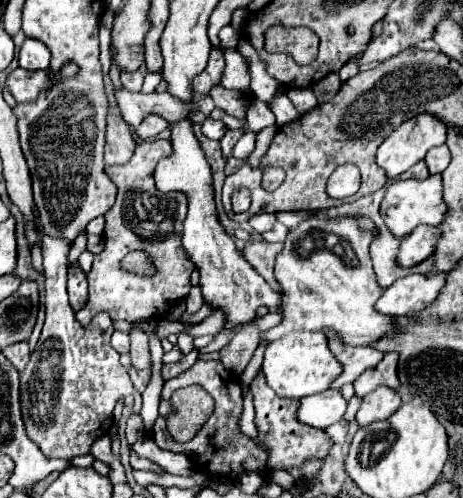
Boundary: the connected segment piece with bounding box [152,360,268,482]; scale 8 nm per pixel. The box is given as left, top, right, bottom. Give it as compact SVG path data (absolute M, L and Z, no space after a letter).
M198 360L188 372L164 382L162 392L160 392L160 400L168 400L176 390L186 388L186 386L194 386L194 384L202 386L214 398L212 416L202 426L202 430L196 434L196 438L186 442L186 444L176 442L166 430L166 420L162 416L158 416L156 422L152 424L152 440L158 444L158 448L170 450L170 452L176 452L176 454L186 454L186 456L190 456L190 454L198 456L198 458L192 458L192 462L196 464L196 468L200 472L208 470L206 474L210 474L212 478L226 478L230 482L236 482L244 474L252 474L252 472L258 472L258 474L266 476L268 452L262 450L262 446L258 446L252 438L244 436L240 432L240 426L238 426L238 420L240 420L242 410L244 410L244 406L242 406L242 388L240 388L238 378L234 378L222 366L222 362L202 362L202 360Z

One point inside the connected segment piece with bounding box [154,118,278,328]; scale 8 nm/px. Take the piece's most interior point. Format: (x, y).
(228, 284)

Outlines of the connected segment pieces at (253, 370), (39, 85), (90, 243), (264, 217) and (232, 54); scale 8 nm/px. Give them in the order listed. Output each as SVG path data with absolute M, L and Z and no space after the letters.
M262 340L260 342L260 346L258 346L258 350L254 352L254 356L252 356L252 360L250 360L250 364L246 366L246 370L242 372L242 382L246 384L246 386L250 386L252 384L252 380L258 376L258 370L260 370L260 364L262 364L262 352L264 352L264 348L266 348L266 340Z
M16 68L8 74L4 86L10 90L10 94L16 98L16 102L26 102L34 100L42 88L50 84L50 74L48 70L42 72L24 72L22 68Z
M87 234L86 249L92 254L98 254L104 249L105 240L102 235Z
M258 214L258 216L252 216L248 222L250 222L254 232L262 234L262 232L266 232L266 230L270 230L274 226L276 216L274 214Z
M226 50L226 68L222 74L222 86L236 86L238 92L248 92L250 90L250 74L248 74L248 64L242 58L238 50Z

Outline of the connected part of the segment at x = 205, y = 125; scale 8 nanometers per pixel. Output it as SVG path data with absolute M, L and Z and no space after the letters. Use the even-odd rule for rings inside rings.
M206 118L200 126L202 126L202 134L206 138L212 138L212 140L220 140L226 134L226 126L214 118Z

